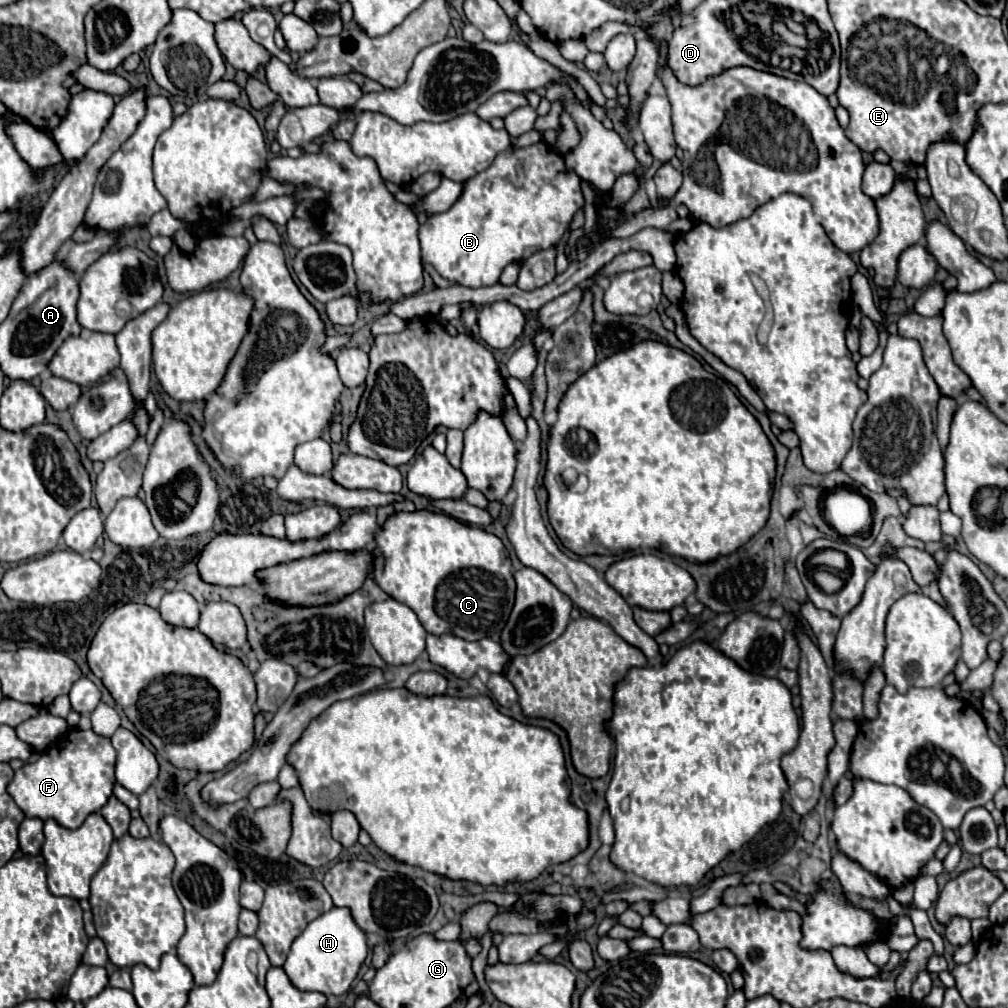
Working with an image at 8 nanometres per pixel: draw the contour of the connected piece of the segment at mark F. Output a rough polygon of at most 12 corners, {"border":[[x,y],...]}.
{"border":[[74,729],[14,773],[26,817],[78,829],[112,795],[108,737]]}

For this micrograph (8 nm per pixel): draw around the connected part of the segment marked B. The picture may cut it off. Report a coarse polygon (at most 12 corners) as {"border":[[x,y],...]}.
{"border":[[550,145],[502,151],[420,225],[472,289],[554,245],[580,179]]}

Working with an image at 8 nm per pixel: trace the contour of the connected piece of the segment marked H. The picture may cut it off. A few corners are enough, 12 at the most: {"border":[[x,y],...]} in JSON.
{"border":[[348,907],[296,937],[284,971],[302,991],[342,995],[368,957]]}

